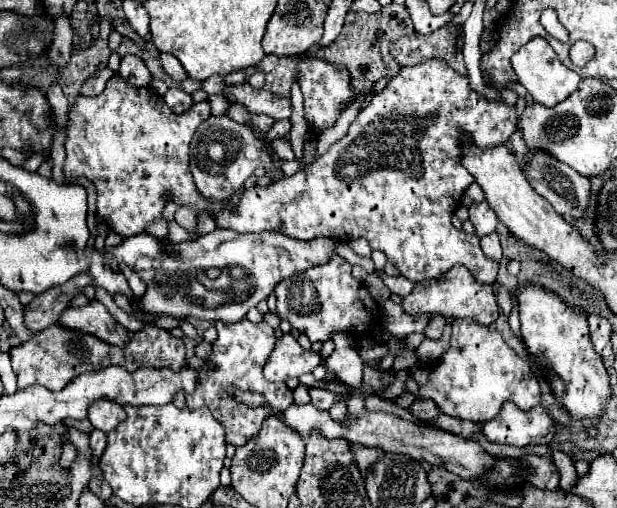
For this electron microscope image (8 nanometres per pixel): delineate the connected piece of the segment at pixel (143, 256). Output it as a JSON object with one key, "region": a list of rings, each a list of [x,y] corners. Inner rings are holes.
{"region":[[[213,230],[197,240],[169,244],[167,248],[163,240],[143,232],[139,236],[125,238],[119,246],[105,246],[101,250],[87,246],[87,254],[91,256],[87,272],[91,274],[95,288],[105,288],[113,298],[123,294],[131,300],[131,288],[127,288],[123,272],[103,264],[103,254],[111,254],[117,264],[131,266],[147,284],[147,294],[143,294],[143,302],[139,302],[141,312],[167,314],[175,318],[193,316],[199,320],[221,320],[223,324],[231,324],[245,318],[247,310],[265,300],[281,280],[327,262],[339,244],[339,240],[323,236],[303,242],[277,232],[239,234],[235,230]],[[209,270],[217,270],[219,276],[211,278]]]}

